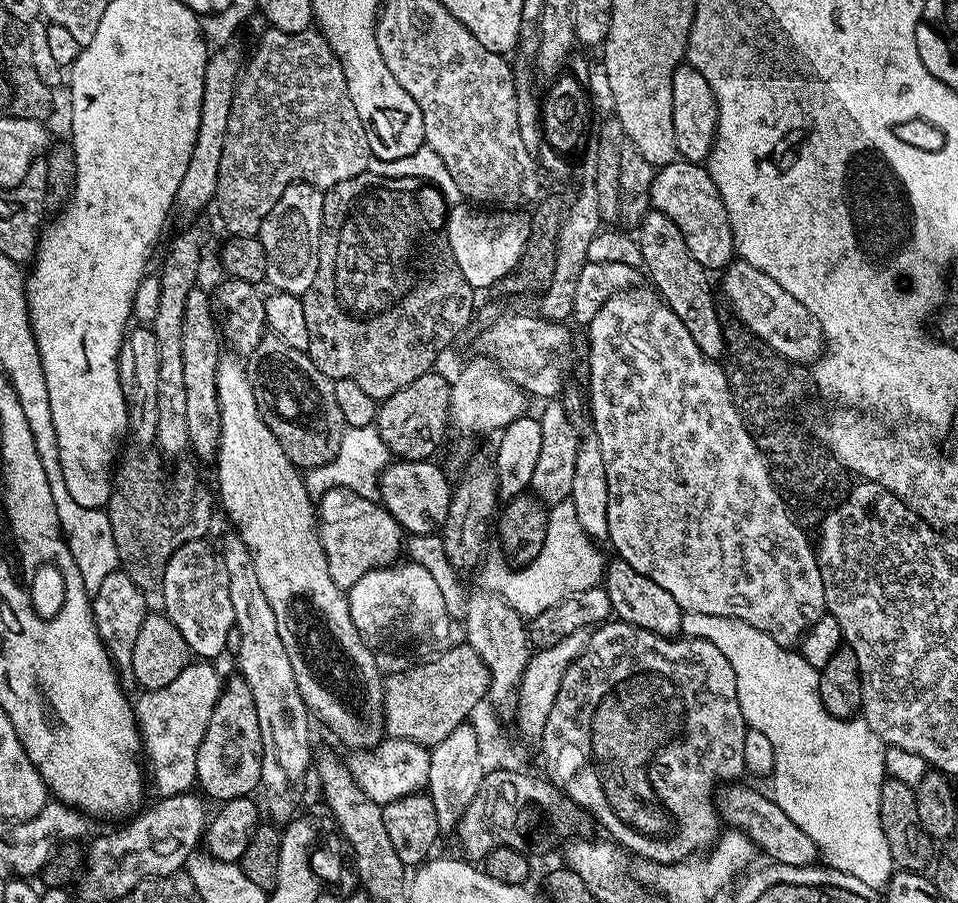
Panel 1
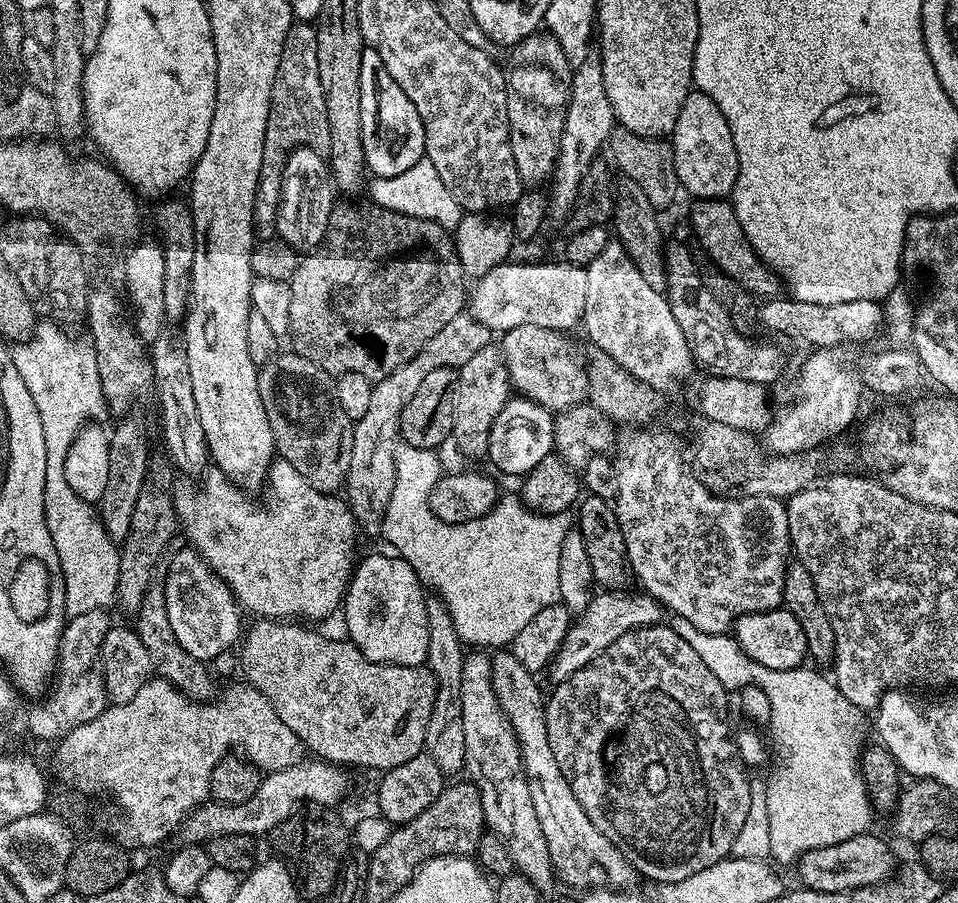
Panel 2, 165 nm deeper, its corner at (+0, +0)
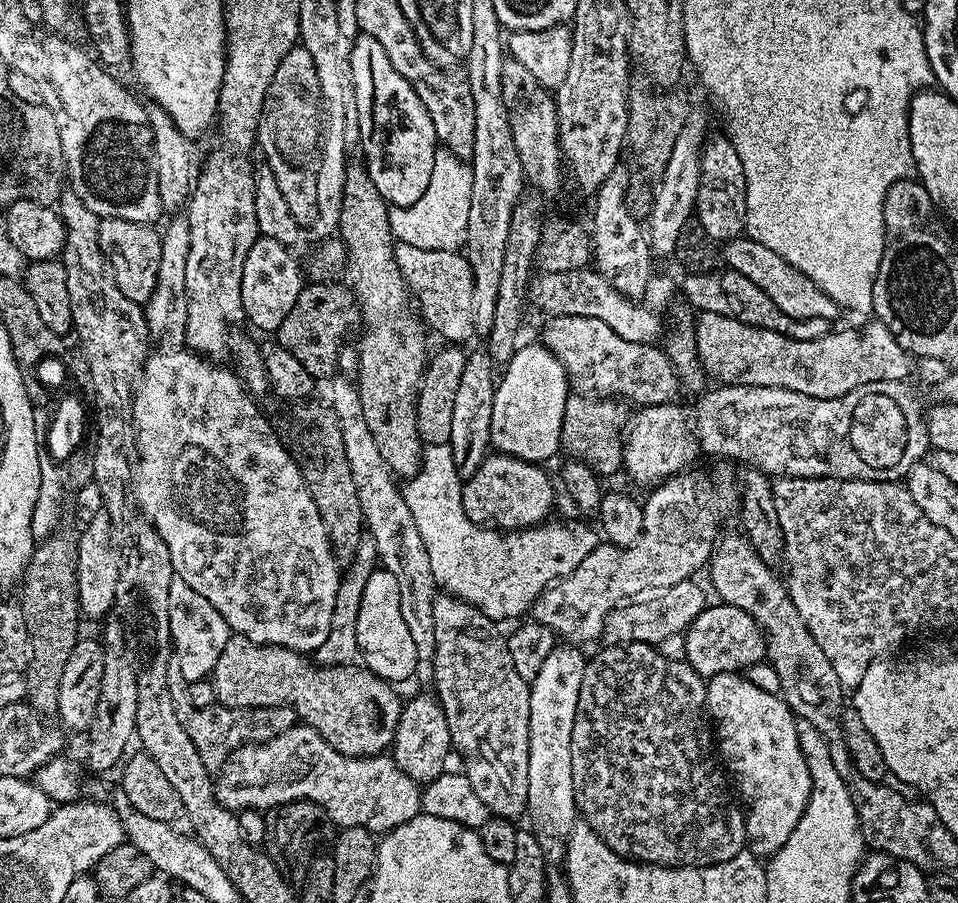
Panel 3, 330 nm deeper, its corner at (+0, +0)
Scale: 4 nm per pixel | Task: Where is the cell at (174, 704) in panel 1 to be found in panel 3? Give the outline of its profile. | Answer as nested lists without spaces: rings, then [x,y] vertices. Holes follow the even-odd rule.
[[[297,723],[295,728],[289,732],[283,732],[273,738],[273,740],[266,740],[263,744],[246,744],[239,749],[231,758],[224,761],[222,767],[219,769],[218,775],[214,780],[215,796],[225,807],[231,810],[241,809],[259,809],[259,810],[276,810],[285,804],[294,802],[295,800],[308,800],[312,804],[317,804],[323,810],[325,817],[329,821],[332,820],[336,826],[340,828],[349,828],[350,826],[362,826],[366,830],[370,830],[373,834],[383,834],[391,832],[393,828],[402,826],[410,818],[421,815],[420,811],[420,793],[422,791],[421,785],[416,784],[406,774],[402,774],[402,770],[398,770],[396,763],[392,761],[391,755],[381,754],[378,756],[343,756],[338,750],[334,750],[334,746],[330,746],[330,742],[326,742],[326,738],[322,738],[322,734],[318,734],[313,728],[308,727],[307,724]]]

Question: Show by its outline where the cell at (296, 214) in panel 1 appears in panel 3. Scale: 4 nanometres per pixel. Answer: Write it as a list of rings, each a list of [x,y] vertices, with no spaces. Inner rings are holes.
[[[297,46],[288,51],[282,62],[278,62],[278,70],[274,70],[274,78],[270,78],[254,140],[258,148],[264,151],[263,159],[270,170],[274,170],[274,178],[278,178],[278,190],[282,190],[282,198],[286,198],[290,214],[302,226],[313,224],[318,214],[321,129],[321,96],[314,61],[306,49]]]

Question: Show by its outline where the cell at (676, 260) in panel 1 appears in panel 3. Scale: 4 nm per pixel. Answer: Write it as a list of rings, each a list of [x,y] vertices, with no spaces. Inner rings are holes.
[[[700,312],[694,320],[696,353],[705,373],[711,379],[713,376],[721,385],[747,384],[750,388],[785,388],[814,398],[838,398],[858,386],[866,386],[866,382],[907,381],[908,375],[912,376],[914,372],[913,357],[902,346],[898,346],[894,334],[890,334],[883,322],[875,318],[869,320],[869,324],[857,332],[829,330],[822,338],[795,340],[789,336],[774,334],[774,330],[762,330],[743,324],[720,312]]]

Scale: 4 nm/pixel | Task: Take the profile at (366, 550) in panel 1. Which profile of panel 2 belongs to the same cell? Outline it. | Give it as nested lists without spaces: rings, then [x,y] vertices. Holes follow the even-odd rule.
[[[277,459],[268,470],[268,493],[264,496],[264,504],[259,504],[252,497],[255,495],[228,479],[215,466],[203,473],[200,482],[200,485],[196,482],[177,483],[172,489],[179,531],[189,540],[185,541],[196,555],[231,591],[233,599],[245,613],[253,612],[253,617],[269,620],[299,618],[304,622],[316,622],[312,620],[324,620],[335,608],[337,611],[341,607],[357,559],[358,525],[351,508],[339,495],[314,490],[290,462],[282,459]]]

